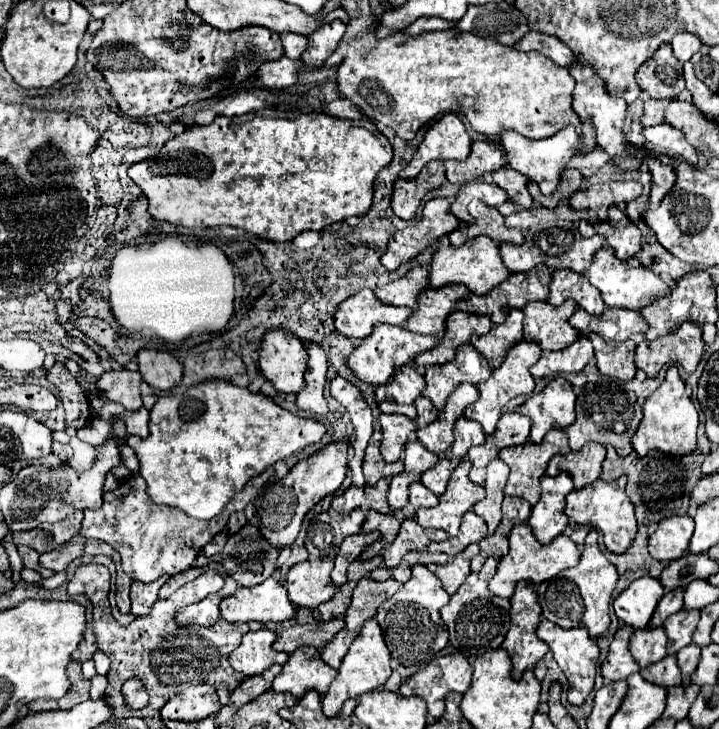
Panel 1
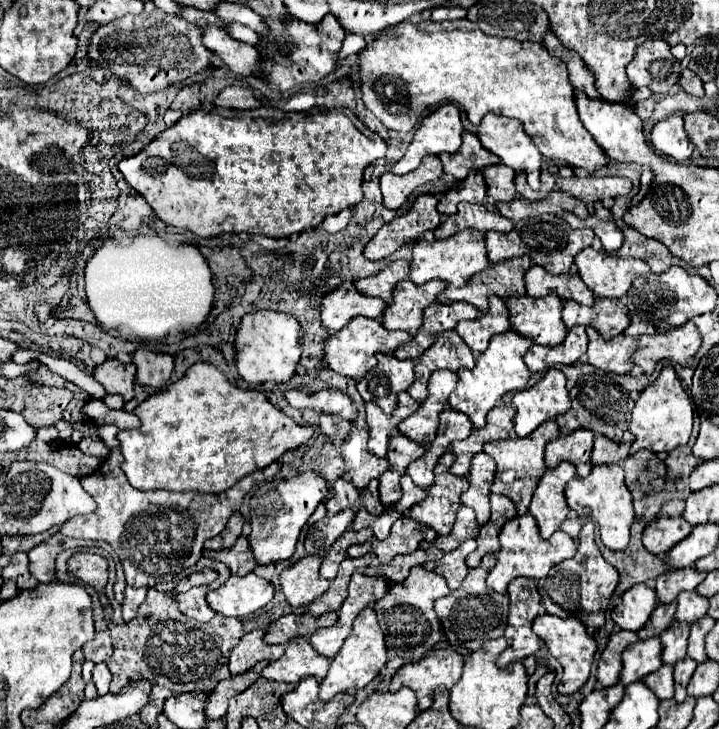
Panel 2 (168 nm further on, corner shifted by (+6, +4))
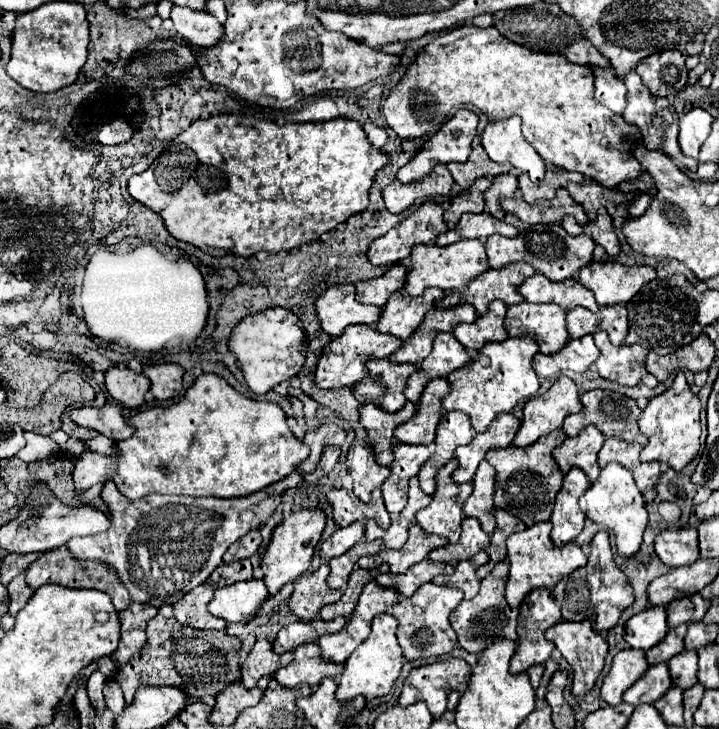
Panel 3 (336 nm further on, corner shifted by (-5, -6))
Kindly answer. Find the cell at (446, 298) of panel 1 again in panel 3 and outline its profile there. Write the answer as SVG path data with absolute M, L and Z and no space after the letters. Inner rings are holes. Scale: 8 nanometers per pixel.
M429 288L421 296L409 296L405 290L391 294L377 322L377 330L407 340L407 336L419 328L419 320L423 320L423 316L431 312L435 302L441 298L445 298L445 290L441 288Z

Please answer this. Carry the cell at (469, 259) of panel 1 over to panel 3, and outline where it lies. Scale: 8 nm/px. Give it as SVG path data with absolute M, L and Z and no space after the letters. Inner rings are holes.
M459 240L457 244L451 244L445 248L437 244L417 244L411 250L411 270L407 274L405 290L411 296L421 296L431 286L451 292L451 290L463 288L463 284L469 284L471 280L475 280L475 276L487 270L489 270L489 264L487 264L485 246L479 240Z

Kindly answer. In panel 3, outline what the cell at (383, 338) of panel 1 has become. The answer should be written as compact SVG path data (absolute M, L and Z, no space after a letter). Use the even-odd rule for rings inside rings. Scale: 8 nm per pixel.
M367 324L347 326L341 336L333 338L323 348L323 354L321 354L317 370L315 370L315 382L323 390L341 388L341 386L355 386L359 380L363 380L363 376L367 376L367 360L389 358L391 352L397 352L401 346L403 346L403 340L399 340L391 334L381 334L373 326L367 326Z

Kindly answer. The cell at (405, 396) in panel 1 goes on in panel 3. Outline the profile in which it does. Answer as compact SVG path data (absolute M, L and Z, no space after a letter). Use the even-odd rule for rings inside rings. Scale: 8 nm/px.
M369 360L369 376L363 378L353 388L353 396L359 404L379 404L387 412L397 412L403 408L407 398L403 396L407 386L407 376L415 372L413 364L391 364L389 360Z

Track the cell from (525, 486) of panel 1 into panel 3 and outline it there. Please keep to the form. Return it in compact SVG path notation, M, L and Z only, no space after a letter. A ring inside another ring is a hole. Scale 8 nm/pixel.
M555 430L547 436L541 436L535 444L531 444L527 448L519 448L515 444L511 444L507 448L491 448L485 458L497 470L495 508L501 508L501 510L507 510L507 512L519 516L525 522L525 526L533 526L537 522L549 520L555 496L563 484L563 472L555 464L551 452L565 438L567 438L567 434L563 430Z

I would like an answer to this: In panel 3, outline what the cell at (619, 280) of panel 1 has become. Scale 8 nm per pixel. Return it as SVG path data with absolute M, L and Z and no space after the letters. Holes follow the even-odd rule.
M593 260L579 270L579 282L595 294L599 306L627 304L655 276L651 266L623 266L615 260Z

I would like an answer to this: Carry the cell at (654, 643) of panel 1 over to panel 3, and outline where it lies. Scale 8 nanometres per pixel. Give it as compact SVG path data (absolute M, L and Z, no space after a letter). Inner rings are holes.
M667 664L649 666L647 672L623 694L623 700L631 706L639 704L653 704L671 688L669 668Z

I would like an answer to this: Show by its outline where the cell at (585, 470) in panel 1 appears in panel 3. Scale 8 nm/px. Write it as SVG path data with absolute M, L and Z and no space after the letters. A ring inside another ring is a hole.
M587 426L581 430L579 436L567 438L561 446L553 450L553 458L559 464L561 472L569 472L573 466L581 468L589 482L595 482L599 476L599 464L597 464L597 454L605 442L605 436L595 428Z

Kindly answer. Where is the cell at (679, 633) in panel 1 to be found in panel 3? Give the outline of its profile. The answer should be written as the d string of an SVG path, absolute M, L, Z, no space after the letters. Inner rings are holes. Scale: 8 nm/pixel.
M683 650L669 660L671 680L679 688L691 688L697 682L697 652Z

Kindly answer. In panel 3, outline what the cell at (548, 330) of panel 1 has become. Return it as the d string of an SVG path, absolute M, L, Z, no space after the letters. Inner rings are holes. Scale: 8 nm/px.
M521 302L515 306L509 306L507 316L505 316L505 328L509 336L519 338L519 336L533 336L535 342L539 344L541 354L555 354L563 350L563 346L569 342L569 332L567 332L567 322L565 322L567 312L557 306L557 304L529 304Z

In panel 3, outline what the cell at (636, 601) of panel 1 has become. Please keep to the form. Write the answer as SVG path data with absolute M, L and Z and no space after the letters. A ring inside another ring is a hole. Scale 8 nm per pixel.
M647 608L625 622L625 642L631 648L649 650L651 646L659 644L667 634L667 616L665 608Z

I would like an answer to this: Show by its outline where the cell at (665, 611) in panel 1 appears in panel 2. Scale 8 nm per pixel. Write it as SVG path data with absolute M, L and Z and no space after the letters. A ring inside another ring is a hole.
M676 604L672 606L656 606L656 610L652 612L648 624L638 630L638 638L640 640L648 640L652 636L660 636L660 632L664 632L672 622L674 622L674 612L676 612Z

